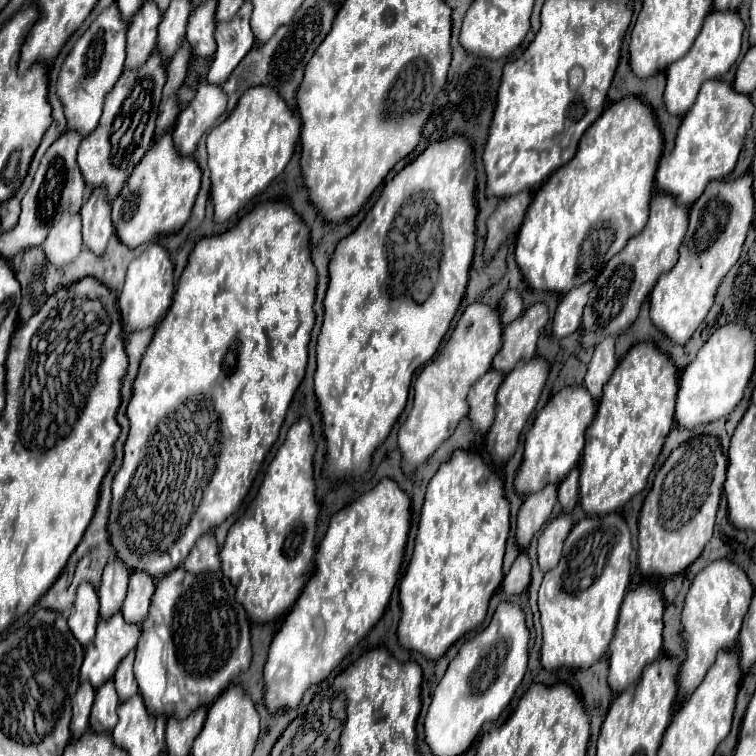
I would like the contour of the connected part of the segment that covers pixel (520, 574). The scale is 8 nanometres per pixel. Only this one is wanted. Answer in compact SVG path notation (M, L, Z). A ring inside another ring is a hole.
M522 550L516 562L512 564L510 572L504 576L500 590L504 594L520 594L522 590L528 588L528 584L530 584L530 558L528 552Z

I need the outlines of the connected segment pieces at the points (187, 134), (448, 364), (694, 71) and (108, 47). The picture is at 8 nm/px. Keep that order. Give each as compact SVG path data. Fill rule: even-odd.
M200 82L196 86L196 98L194 102L178 116L178 122L174 126L174 144L178 154L192 156L198 140L204 132L208 132L220 114L226 110L226 94L220 86Z
M472 300L464 308L448 344L442 348L440 356L426 364L414 382L414 402L408 420L400 426L398 448L402 452L402 470L412 474L412 470L426 462L434 450L452 436L458 422L468 414L466 394L470 386L492 368L492 360L502 346L502 322L500 312L482 300Z
M712 10L708 14L708 18L704 20L704 26L702 26L700 34L696 36L690 52L686 56L682 56L680 60L676 60L666 70L666 78L668 78L666 90L668 90L668 94L664 94L664 100L668 98L668 112L670 114L684 116L690 110L690 106L694 104L694 100L696 100L700 84L704 80L720 78L732 68L732 64L740 56L742 32L744 32L744 24L742 24L742 20L740 20L740 16L736 12Z
M112 4L90 24L90 28L66 56L58 78L58 96L60 102L64 104L68 130L78 130L80 134L86 136L98 126L102 102L124 70L126 30L128 24L122 20L118 6Z

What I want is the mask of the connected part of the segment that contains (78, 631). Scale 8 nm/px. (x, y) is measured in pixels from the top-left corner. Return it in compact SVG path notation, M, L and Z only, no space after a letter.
M82 582L76 590L74 608L68 616L68 626L74 634L74 638L78 638L78 642L82 642L86 646L86 642L90 642L90 638L94 638L98 620L100 620L100 614L98 614L96 588L88 582Z

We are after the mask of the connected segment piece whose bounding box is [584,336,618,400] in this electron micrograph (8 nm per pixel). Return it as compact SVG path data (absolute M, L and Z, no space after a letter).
M612 336L610 340L602 340L600 344L596 344L592 360L588 364L584 386L594 400L598 400L602 396L602 388L610 380L610 376L618 364L616 354L614 354L614 342L616 340Z

